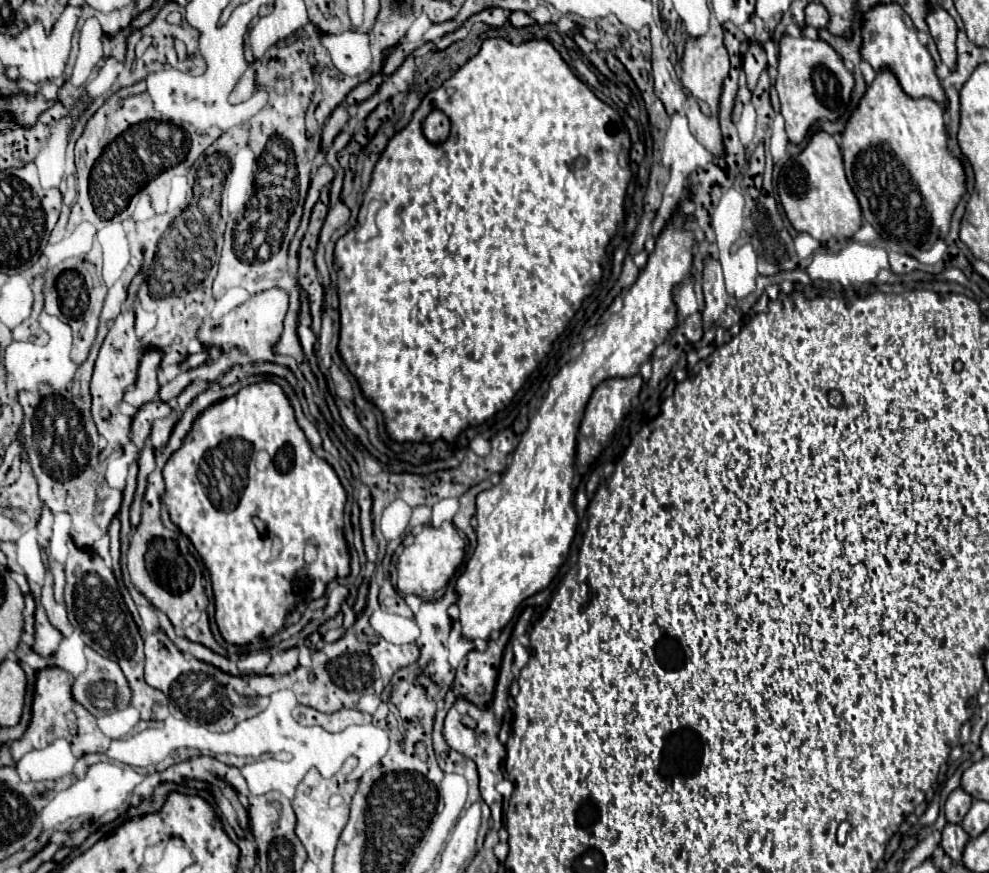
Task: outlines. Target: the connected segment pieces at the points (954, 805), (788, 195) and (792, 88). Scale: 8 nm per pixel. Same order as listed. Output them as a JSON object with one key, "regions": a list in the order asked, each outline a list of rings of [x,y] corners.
{"regions":[[[[961,787],[955,789],[955,791],[949,795],[947,803],[945,803],[947,821],[949,821],[949,823],[961,823],[963,817],[965,817],[965,813],[969,811],[971,803],[973,803],[973,799],[971,799],[971,795],[967,795],[967,791],[963,791]]],[[[819,131],[797,159],[789,159],[779,175],[779,197],[791,225],[799,233],[809,233],[813,239],[827,245],[829,239],[851,239],[863,225],[859,201],[847,183],[843,171],[841,147],[831,135]]],[[[785,35],[781,39],[779,51],[779,77],[777,77],[777,93],[781,101],[781,115],[785,117],[785,131],[791,143],[801,143],[811,129],[811,125],[819,119],[839,121],[841,113],[847,109],[851,101],[851,93],[855,87],[853,75],[845,69],[841,57],[835,49],[817,39],[811,41],[807,37],[791,37]]]]}

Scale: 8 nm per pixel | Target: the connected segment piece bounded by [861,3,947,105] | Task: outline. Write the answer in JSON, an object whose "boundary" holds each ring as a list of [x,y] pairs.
{"boundary":[[[877,5],[865,15],[863,23],[863,47],[861,47],[861,57],[875,69],[875,71],[885,71],[889,69],[901,89],[917,99],[917,97],[931,97],[937,103],[947,105],[947,95],[935,75],[935,61],[929,57],[927,47],[917,39],[917,31],[909,19],[909,15],[897,5]]]}

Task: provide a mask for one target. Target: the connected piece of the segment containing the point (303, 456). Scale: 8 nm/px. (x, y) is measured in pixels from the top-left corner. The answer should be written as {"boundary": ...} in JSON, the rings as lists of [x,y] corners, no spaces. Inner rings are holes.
{"boundary":[[[261,381],[261,383],[253,383],[249,387],[243,387],[237,395],[227,397],[215,405],[211,405],[209,409],[205,409],[193,423],[191,431],[187,433],[187,437],[183,439],[183,445],[179,451],[175,451],[171,455],[171,459],[167,461],[167,465],[163,467],[163,477],[165,477],[165,505],[169,509],[169,517],[171,521],[181,529],[183,535],[189,537],[189,541],[193,543],[193,547],[197,549],[197,553],[201,555],[207,571],[211,573],[211,583],[213,589],[213,598],[215,604],[215,621],[219,625],[219,631],[223,635],[223,639],[227,643],[233,645],[249,645],[249,643],[257,643],[261,639],[269,639],[275,633],[279,633],[285,627],[285,617],[287,611],[293,611],[297,601],[313,601],[323,597],[325,587],[329,581],[333,581],[339,575],[349,575],[349,549],[347,549],[347,541],[345,541],[345,533],[343,533],[343,507],[347,501],[347,493],[339,481],[339,477],[335,475],[333,467],[317,457],[305,437],[305,433],[301,431],[301,427],[295,421],[293,415],[293,407],[289,403],[289,399],[285,397],[283,389],[273,383],[273,381]],[[257,451],[267,451],[271,457],[271,465],[263,471],[259,471],[255,467],[255,455]],[[315,545],[317,547],[317,559],[307,565],[303,559],[303,551],[305,547]]]}

